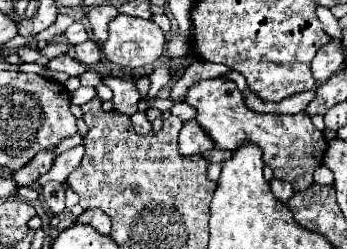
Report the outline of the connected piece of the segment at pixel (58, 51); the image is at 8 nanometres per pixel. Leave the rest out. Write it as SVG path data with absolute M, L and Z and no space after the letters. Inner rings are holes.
M59 41L59 43L49 43L41 53L45 53L49 59L55 59L55 57L67 53L67 51L69 51L69 45L63 43L63 41Z

